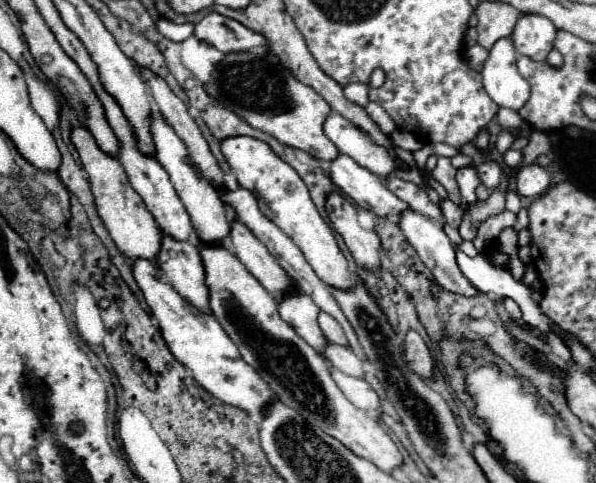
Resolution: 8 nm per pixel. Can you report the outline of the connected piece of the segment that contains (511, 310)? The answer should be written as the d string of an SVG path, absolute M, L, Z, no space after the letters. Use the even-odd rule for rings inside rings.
M505 300L505 304L503 304L503 312L505 312L505 316L509 316L511 320L515 320L517 324L525 326L525 324L521 322L521 312L519 312L519 306L517 306L513 300Z

